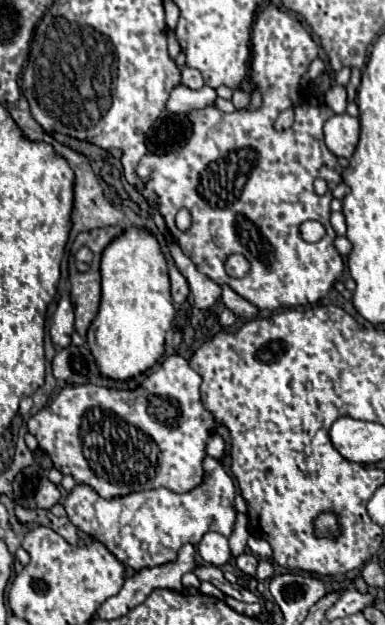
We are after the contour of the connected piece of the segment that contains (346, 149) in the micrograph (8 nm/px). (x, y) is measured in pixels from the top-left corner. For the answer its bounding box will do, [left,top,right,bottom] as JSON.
[324,113,360,159]

